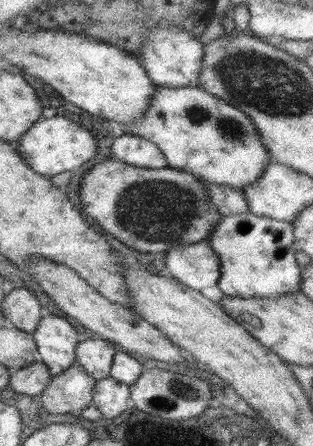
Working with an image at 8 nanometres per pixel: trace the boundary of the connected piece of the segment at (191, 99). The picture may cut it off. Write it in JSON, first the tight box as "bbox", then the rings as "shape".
{"bbox":[124,85,275,190],"shape":[[[160,85],[153,94],[151,105],[145,115],[136,122],[126,123],[124,130],[125,133],[156,142],[165,154],[170,167],[189,171],[190,174],[197,175],[204,181],[228,185],[240,190],[245,190],[250,183],[256,182],[263,175],[269,162],[275,161],[263,145],[262,136],[254,121],[243,110],[205,90],[192,88],[192,86],[174,89]]]}

